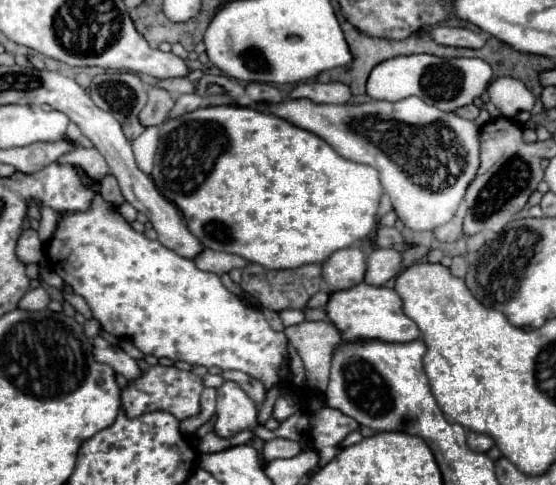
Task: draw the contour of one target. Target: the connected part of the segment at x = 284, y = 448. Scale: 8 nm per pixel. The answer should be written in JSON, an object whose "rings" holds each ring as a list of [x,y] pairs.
{"rings":[[[271,439],[263,447],[263,459],[265,463],[275,459],[291,459],[303,451],[303,445],[289,439]]]}

